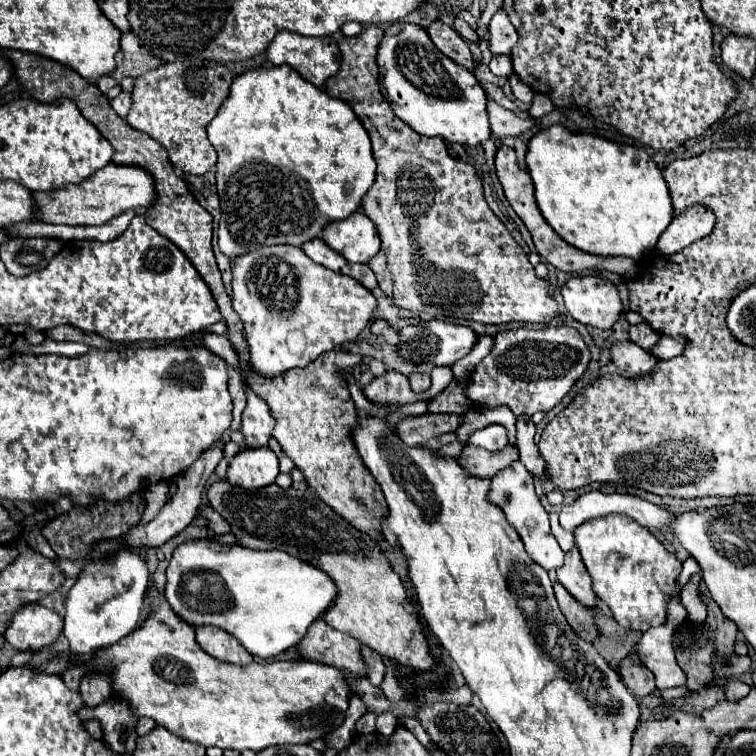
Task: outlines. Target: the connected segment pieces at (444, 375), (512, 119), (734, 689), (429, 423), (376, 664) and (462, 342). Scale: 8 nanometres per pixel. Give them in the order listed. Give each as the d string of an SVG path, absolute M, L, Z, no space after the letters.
M432 368L432 386L428 388L428 400L440 394L450 382L452 382L452 370L450 368Z
M488 100L488 118L491 131L498 138L520 136L522 132L526 132L538 124L536 118L518 118L514 112L498 106L492 100Z
M734 680L734 682L730 682L728 686L726 686L726 700L730 700L730 702L736 702L736 700L740 700L740 698L744 698L746 694L748 694L748 686L746 684L742 684L742 682L738 682L738 680Z
M422 414L416 418L406 418L404 422L394 426L394 432L402 438L404 444L408 446L420 446L426 440L454 432L460 424L458 414Z
M362 648L362 658L366 662L366 676L368 680L376 686L378 682L382 684L384 680L384 674L386 674L386 664L382 662L380 654L378 652L372 652L370 648Z
M428 320L418 326L404 326L400 328L398 336L400 336L398 354L404 360L412 360L416 364L434 364L434 366L452 366L456 360L464 358L476 344L476 334L472 332L472 328L438 320Z

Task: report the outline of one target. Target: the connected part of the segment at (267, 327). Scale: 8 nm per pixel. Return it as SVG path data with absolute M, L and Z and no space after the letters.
M264 246L234 258L232 288L234 310L242 318L250 344L250 364L256 372L262 372L262 376L278 376L290 368L302 368L322 352L356 340L376 312L376 298L358 280L316 264L296 246Z

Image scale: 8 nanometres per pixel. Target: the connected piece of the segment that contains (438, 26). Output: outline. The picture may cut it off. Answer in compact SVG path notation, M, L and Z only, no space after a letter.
M434 20L426 30L428 30L432 42L436 44L436 48L442 54L450 56L460 66L470 64L466 68L468 70L474 70L474 62L472 62L472 54L468 50L468 44L466 44L466 40L454 28L450 28L448 24L444 24L442 20Z

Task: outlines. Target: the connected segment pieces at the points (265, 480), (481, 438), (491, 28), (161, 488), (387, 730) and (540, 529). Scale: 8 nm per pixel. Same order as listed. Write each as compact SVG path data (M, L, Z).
M244 448L228 466L228 482L246 490L258 490L270 486L278 472L278 456L270 448Z
M490 424L478 432L474 432L468 440L468 444L476 444L486 450L502 450L508 444L506 428L500 424Z
M498 10L490 24L488 24L488 46L490 46L490 52L494 56L500 56L500 54L510 54L514 44L518 42L518 32L516 28L510 24L508 20L508 14L504 10Z
M156 482L156 484L150 484L148 488L146 488L146 492L144 492L144 496L146 496L146 512L144 512L144 516L142 516L142 520L140 520L140 524L146 524L146 522L150 522L158 512L160 512L160 508L164 506L164 502L166 502L166 498L168 498L168 482Z
M390 712L378 714L376 728L378 728L378 732L380 732L380 734L384 734L384 736L394 734L394 730L396 730L396 716L394 716L394 714L390 714Z
M520 460L512 462L510 466L506 466L500 472L496 472L496 476L492 478L490 492L488 492L488 500L492 504L496 504L504 512L506 520L510 522L510 526L514 526L516 532L520 534L528 556L536 564L540 564L546 572L556 570L556 568L560 568L564 564L564 552L562 552L562 548L558 546L556 538L550 532L548 512L542 508L542 504L540 504L540 500L538 500L538 496L534 492L534 478L526 470L526 466L520 464Z

